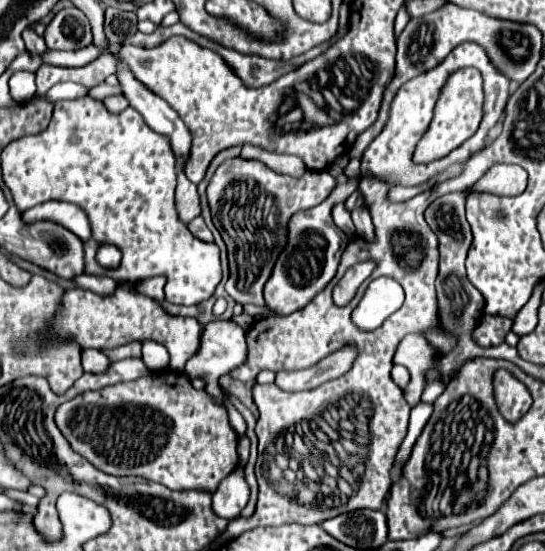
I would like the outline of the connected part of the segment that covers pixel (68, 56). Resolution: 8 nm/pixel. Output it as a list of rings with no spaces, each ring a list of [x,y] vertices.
[[[88,45],[86,49],[80,51],[44,51],[40,57],[44,63],[48,65],[58,65],[58,67],[84,67],[90,61],[94,61],[100,55],[100,51],[96,51],[96,47]]]

